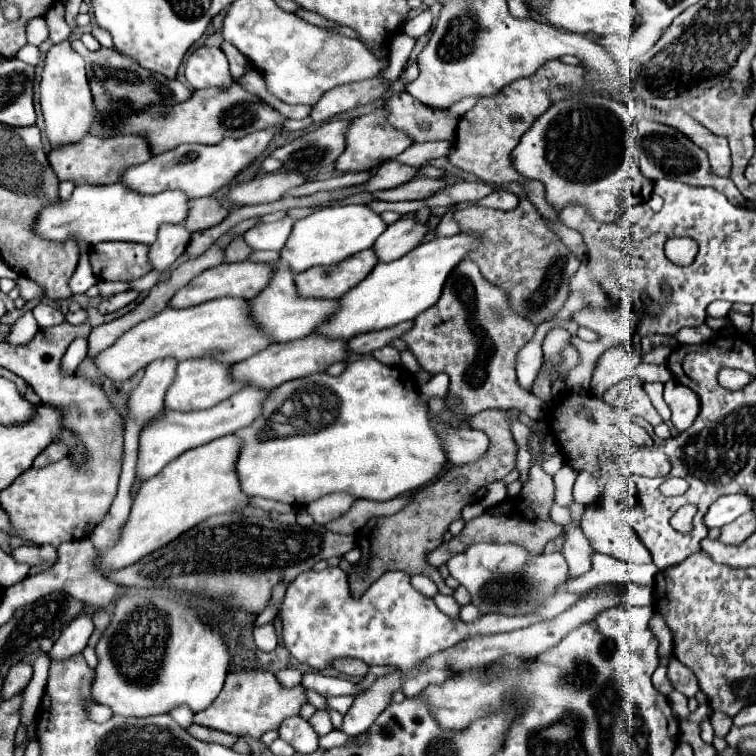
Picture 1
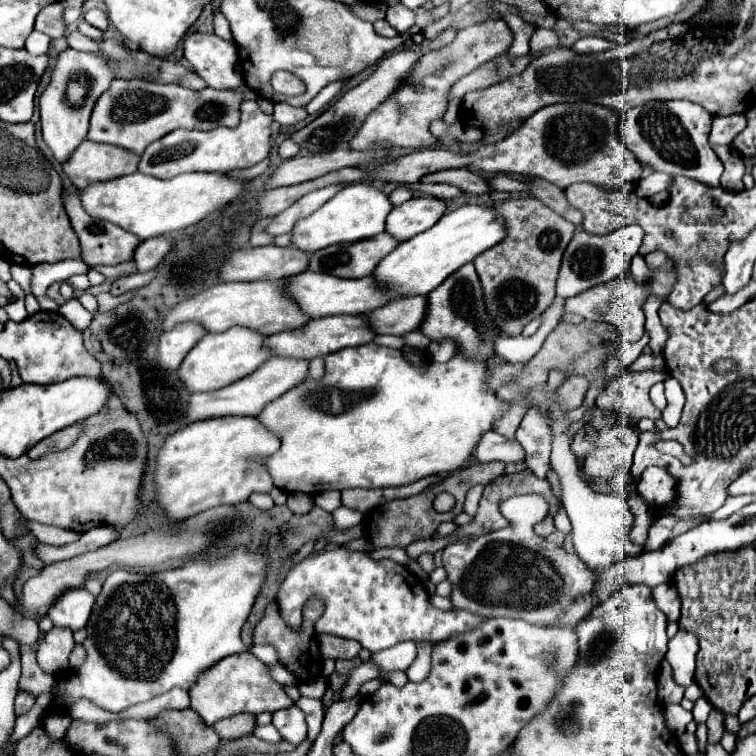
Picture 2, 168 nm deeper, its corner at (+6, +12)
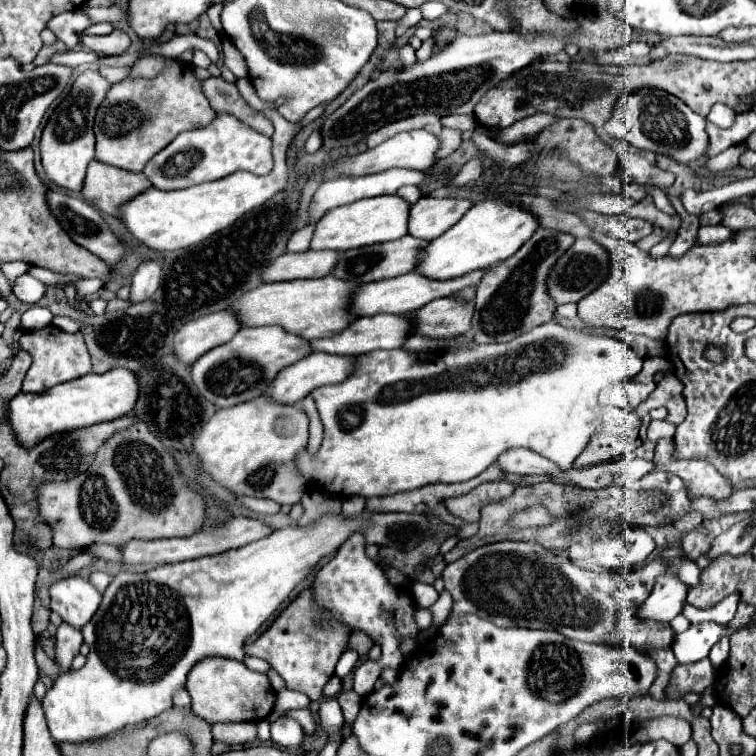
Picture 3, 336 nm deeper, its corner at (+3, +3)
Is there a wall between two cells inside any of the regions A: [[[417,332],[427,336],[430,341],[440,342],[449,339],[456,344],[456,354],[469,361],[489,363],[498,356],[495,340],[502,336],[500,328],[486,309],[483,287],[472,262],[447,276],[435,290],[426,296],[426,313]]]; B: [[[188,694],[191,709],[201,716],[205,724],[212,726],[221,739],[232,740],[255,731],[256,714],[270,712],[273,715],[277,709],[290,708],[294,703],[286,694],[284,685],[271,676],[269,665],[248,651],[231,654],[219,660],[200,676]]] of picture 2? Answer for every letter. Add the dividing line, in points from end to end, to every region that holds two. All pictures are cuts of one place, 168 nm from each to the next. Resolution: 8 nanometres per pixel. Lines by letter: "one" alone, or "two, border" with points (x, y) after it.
A: one
B: two, border (254, 715), (245, 712), (235, 713), (219, 719), (211, 725)

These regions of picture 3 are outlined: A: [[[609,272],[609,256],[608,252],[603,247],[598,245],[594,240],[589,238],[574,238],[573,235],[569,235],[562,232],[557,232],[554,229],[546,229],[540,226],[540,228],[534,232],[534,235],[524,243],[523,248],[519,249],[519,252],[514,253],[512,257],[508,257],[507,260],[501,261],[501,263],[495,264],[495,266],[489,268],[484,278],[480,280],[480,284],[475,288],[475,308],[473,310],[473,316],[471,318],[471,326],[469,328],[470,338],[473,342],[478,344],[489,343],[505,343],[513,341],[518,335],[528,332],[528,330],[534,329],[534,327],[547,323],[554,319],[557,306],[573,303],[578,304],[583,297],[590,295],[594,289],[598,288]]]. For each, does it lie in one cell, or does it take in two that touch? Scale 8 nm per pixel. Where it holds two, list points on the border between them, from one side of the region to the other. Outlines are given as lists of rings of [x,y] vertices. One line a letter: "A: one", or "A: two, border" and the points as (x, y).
A: two, border (575, 238), (551, 265), (544, 281), (544, 289), (556, 306)

